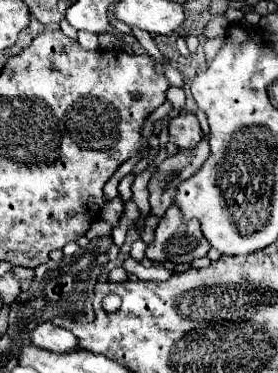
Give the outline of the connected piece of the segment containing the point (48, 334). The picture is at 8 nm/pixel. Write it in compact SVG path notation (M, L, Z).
M48 321L36 327L36 331L32 333L32 341L34 345L56 353L72 353L78 349L78 339L68 329L54 327Z

